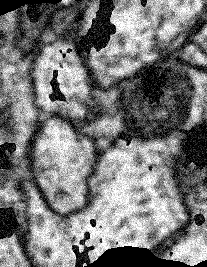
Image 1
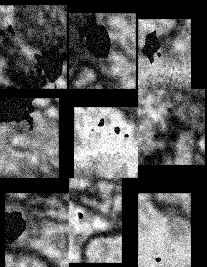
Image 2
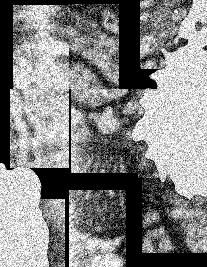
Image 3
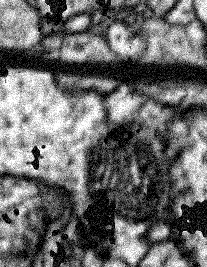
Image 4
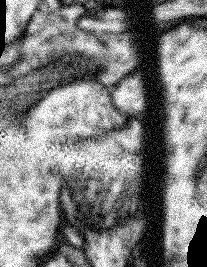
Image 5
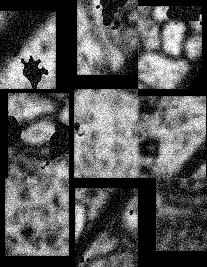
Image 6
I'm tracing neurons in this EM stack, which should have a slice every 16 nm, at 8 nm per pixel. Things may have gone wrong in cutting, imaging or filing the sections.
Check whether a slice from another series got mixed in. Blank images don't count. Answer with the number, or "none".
6

